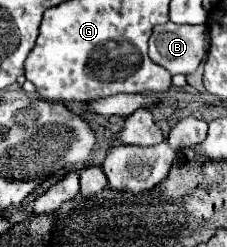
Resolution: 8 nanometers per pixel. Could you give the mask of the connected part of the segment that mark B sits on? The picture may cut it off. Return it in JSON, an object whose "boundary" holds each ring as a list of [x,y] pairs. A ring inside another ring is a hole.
{"boundary":[[[156,25],[150,35],[150,59],[170,75],[188,75],[198,69],[208,53],[208,25]]]}

